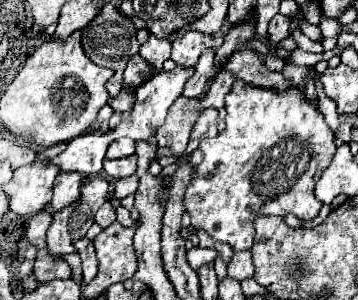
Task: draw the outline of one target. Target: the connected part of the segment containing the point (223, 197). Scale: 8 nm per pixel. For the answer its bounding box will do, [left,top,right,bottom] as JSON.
[184,80,336,250]

